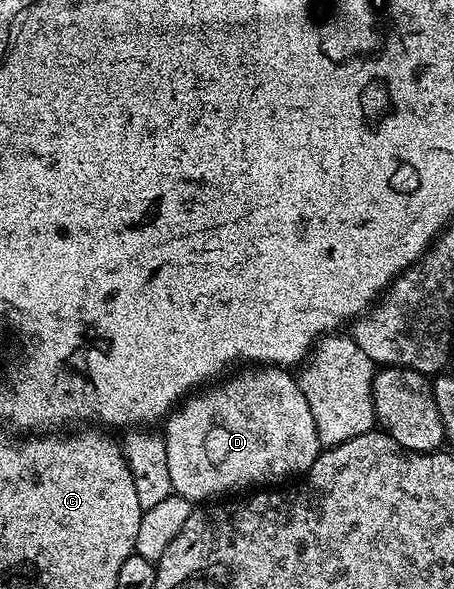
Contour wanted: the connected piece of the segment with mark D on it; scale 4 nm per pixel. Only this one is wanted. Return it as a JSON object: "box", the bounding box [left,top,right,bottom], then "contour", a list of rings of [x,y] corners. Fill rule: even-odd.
{"box":[163,365,323,501],"contour":[[[253,365],[233,374],[220,385],[206,386],[188,396],[164,420],[163,438],[172,494],[181,495],[190,501],[213,501],[234,493],[277,485],[285,481],[280,479],[285,479],[288,475],[304,476],[321,454],[323,448],[315,429],[315,417],[311,417],[311,405],[307,405],[307,397],[300,382],[294,376],[292,379],[288,370]]]}

